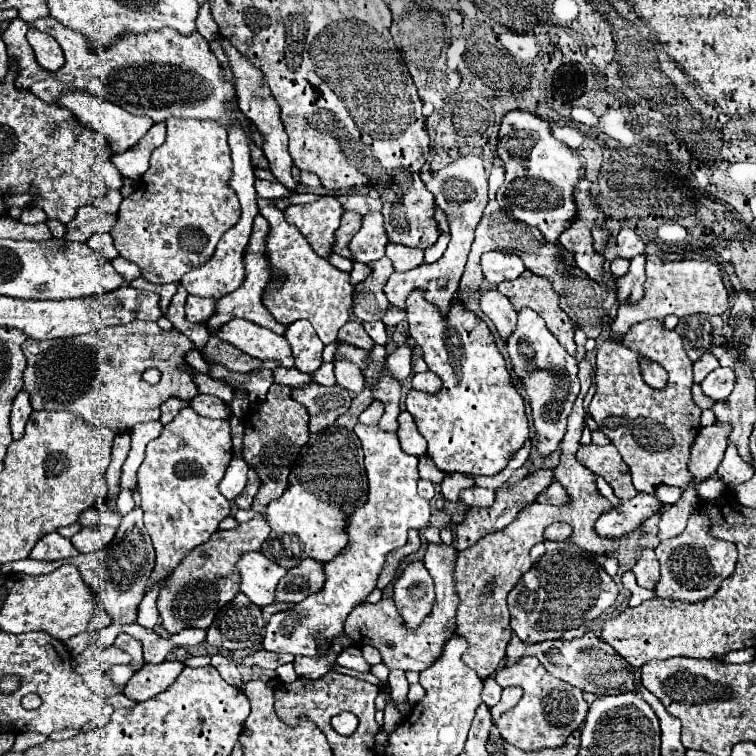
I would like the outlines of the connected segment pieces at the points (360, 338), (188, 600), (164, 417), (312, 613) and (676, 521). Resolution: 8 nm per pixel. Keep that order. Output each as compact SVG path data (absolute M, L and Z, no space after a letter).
M349 321L349 323L345 323L343 327L341 327L341 331L339 331L339 341L343 341L343 343L351 343L351 345L355 345L355 347L361 347L361 349L371 349L371 347L375 347L375 341L365 333L365 329L363 329L363 325L359 323L359 321Z
M255 515L251 521L241 523L235 529L215 531L207 543L193 549L159 591L157 609L163 619L163 629L171 635L189 627L207 629L213 623L215 613L239 593L241 577L237 571L237 559L249 551L259 551L269 533L271 527L267 525L265 515Z
M167 399L163 405L161 405L161 423L163 425L167 425L175 415L177 415L177 411L181 411L183 407L187 407L189 405L189 401L183 401L183 399Z
M357 423L355 433L365 453L365 469L369 477L367 503L349 517L349 545L337 555L337 559L325 563L325 587L319 593L309 595L305 601L297 603L295 609L271 615L263 637L265 651L315 655L315 639L323 635L325 639L333 641L337 635L341 635L349 611L353 611L375 589L379 571L385 563L385 555L407 543L409 529L421 529L429 525L429 501L417 493L419 459L415 455L407 455L399 447L397 435L381 431L379 425Z
M689 485L683 491L683 497L679 499L679 503L671 505L667 511L661 513L661 521L659 521L659 541L671 539L673 535L681 535L681 531L685 531L687 519L689 515L695 511L695 503L699 501L697 491L693 485Z

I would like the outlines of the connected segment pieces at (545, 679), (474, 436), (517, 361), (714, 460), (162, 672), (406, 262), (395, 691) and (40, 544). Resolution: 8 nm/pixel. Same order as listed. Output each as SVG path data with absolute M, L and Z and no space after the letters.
M523 657L515 665L507 665L495 673L495 681L503 687L519 685L523 689L521 701L497 721L499 733L511 745L523 751L537 751L543 747L560 747L565 739L585 721L589 705L581 689L555 679L535 657Z
M413 291L407 299L407 321L409 335L417 341L417 345L421 345L427 367L443 381L443 387L437 393L409 391L405 399L407 411L413 415L419 433L429 443L427 455L445 473L497 475L529 439L529 421L525 417L525 401L511 383L505 361L495 347L493 333L485 321L459 303L453 303L449 315L443 317L435 305L425 301L421 291Z
M523 309L519 313L521 313L519 323L513 335L509 337L507 351L513 363L513 371L521 379L521 385L525 389L525 399L531 405L533 427L537 433L535 449L539 451L541 459L545 459L559 449L561 439L565 435L567 417L571 413L573 401L579 395L577 359L571 357L567 351L563 351L553 333L547 331L545 321L533 309Z
M715 423L699 431L699 437L691 449L691 463L689 463L689 469L695 475L695 479L703 481L717 471L717 467L723 461L723 453L729 445L727 443L729 431L731 431L729 423Z
M163 661L159 665L145 665L141 671L133 675L133 679L129 679L125 687L127 697L119 693L119 695L109 697L107 703L119 709L119 707L133 707L137 705L137 701L147 701L155 697L157 693L165 691L179 677L183 669L185 665L181 661Z
M395 243L387 245L387 257L393 261L395 271L409 271L409 269L419 267L423 263L421 249L409 249L409 247L395 245Z
M393 669L389 673L389 687L391 687L391 697L393 701L399 701L403 703L407 699L407 689L409 689L409 683L405 679L405 671L401 669Z
M57 531L41 537L41 541L37 541L37 545L31 549L31 559L37 561L57 561L57 559L67 559L67 557L75 557L79 555L73 547L73 543L65 537L61 537Z

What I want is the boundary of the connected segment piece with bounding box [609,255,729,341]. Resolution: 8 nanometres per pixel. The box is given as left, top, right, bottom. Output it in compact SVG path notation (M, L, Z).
M647 255L647 279L645 279L645 293L643 299L637 303L619 305L617 319L611 325L609 339L621 341L629 327L647 321L647 319L665 319L667 315L693 315L693 313L707 313L707 315L723 315L729 307L729 291L723 283L723 271L717 263L711 261L669 261L659 259L657 255Z

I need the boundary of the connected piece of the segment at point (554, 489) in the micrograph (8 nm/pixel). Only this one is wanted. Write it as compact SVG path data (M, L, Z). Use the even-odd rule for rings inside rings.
M553 480L551 485L537 497L537 501L541 504L561 506L569 501L569 495L561 483Z

